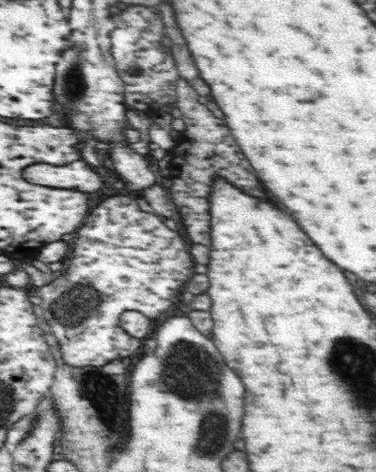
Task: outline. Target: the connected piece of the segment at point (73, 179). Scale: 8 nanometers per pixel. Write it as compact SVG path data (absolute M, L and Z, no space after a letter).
M82 158L66 166L48 166L43 162L26 166L23 177L32 184L50 188L74 188L80 192L98 192L102 178Z

